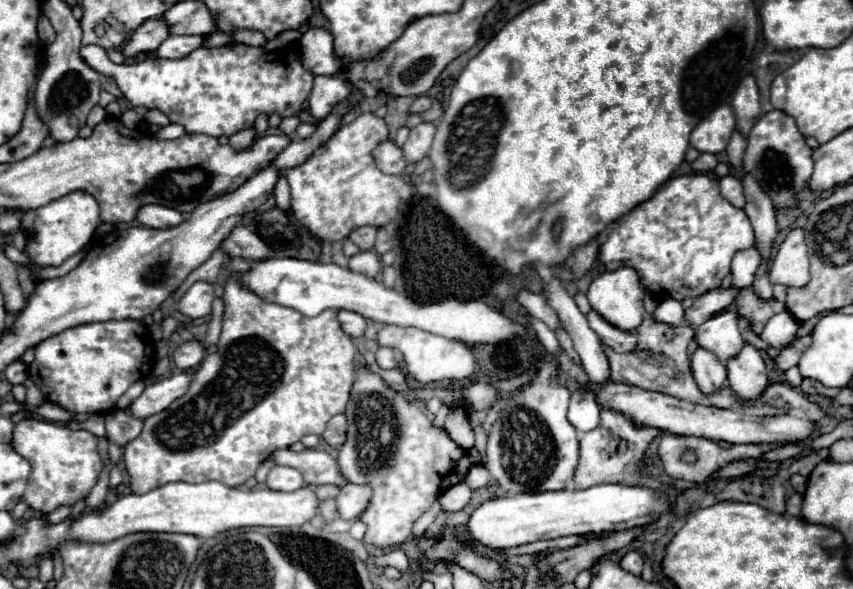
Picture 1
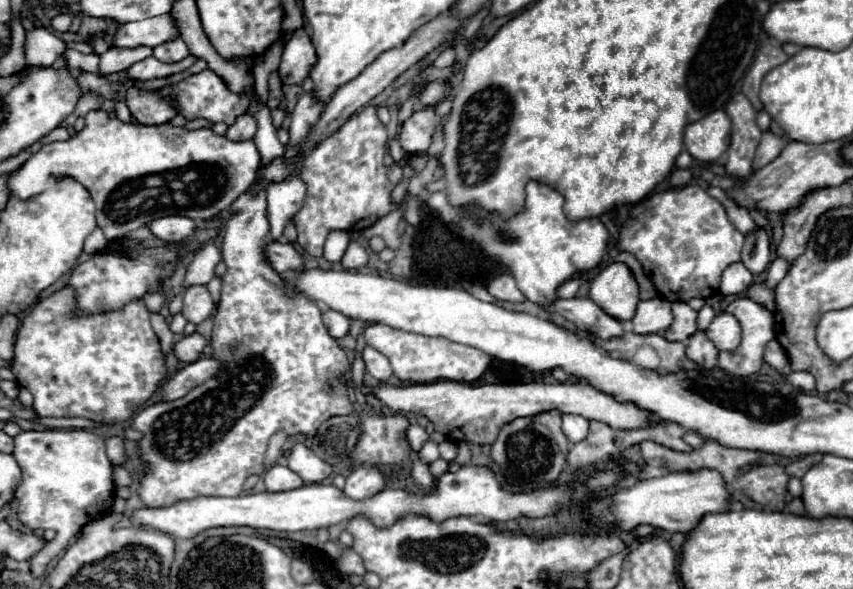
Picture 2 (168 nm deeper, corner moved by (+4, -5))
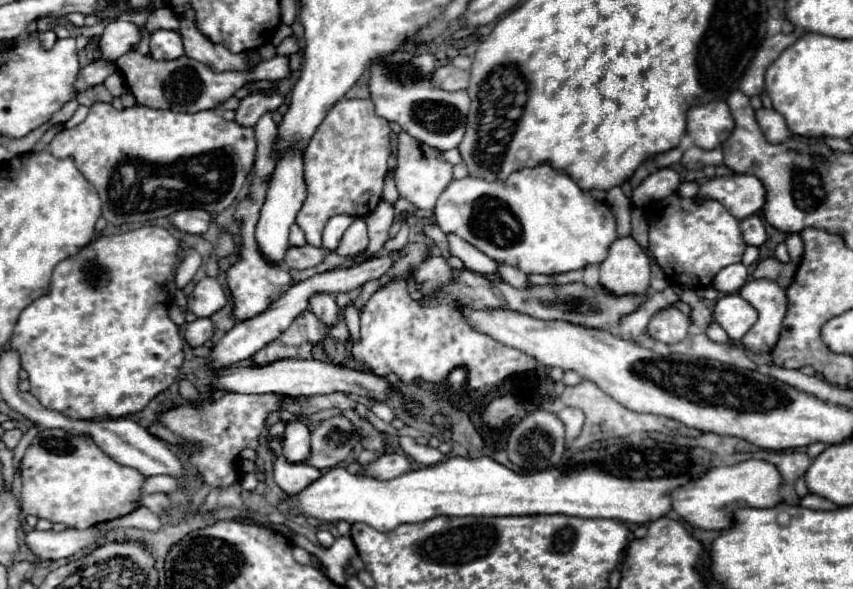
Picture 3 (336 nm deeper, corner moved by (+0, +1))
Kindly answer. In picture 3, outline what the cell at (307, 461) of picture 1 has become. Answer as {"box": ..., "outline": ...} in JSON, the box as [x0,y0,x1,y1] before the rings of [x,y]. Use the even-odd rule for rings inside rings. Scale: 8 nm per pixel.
{"box":[283,421,309,463],"outline":[[[291,421],[285,427],[283,439],[283,453],[285,459],[291,463],[301,463],[305,455],[309,455],[309,429],[299,421]]]}

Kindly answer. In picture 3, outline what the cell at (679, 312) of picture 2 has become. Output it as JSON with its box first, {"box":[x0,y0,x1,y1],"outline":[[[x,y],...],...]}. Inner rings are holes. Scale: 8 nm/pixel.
{"box":[647,307,691,345],"outline":[[[667,307],[667,309],[657,311],[651,317],[651,321],[647,325],[647,335],[665,345],[675,345],[681,339],[685,339],[689,323],[691,323],[689,317],[685,317],[679,309]]]}

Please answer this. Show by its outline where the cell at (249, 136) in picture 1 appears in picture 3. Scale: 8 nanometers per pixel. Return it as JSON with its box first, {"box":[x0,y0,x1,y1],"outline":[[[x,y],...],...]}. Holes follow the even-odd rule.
{"box":[235,91,283,127],"outline":[[[257,91],[247,95],[239,109],[235,111],[237,117],[235,121],[245,127],[255,127],[255,123],[267,113],[267,111],[277,111],[277,107],[283,103],[283,97],[277,91]]]}

